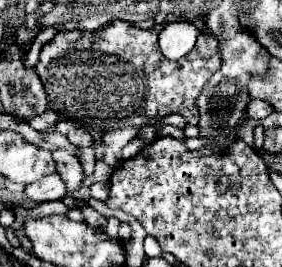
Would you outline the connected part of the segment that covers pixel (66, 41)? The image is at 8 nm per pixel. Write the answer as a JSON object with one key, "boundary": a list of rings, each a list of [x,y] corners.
{"boundary":[[[117,19],[97,31],[57,33],[49,43],[43,45],[35,69],[41,77],[41,83],[45,85],[53,111],[59,113],[63,119],[81,125],[89,133],[101,135],[123,127],[141,127],[153,117],[157,119],[171,113],[179,113],[187,117],[187,121],[189,117],[197,117],[195,99],[199,97],[211,73],[219,69],[219,55],[217,39],[199,33],[197,45],[187,57],[179,61],[167,61],[159,51],[159,29],[135,29],[133,23]]]}

